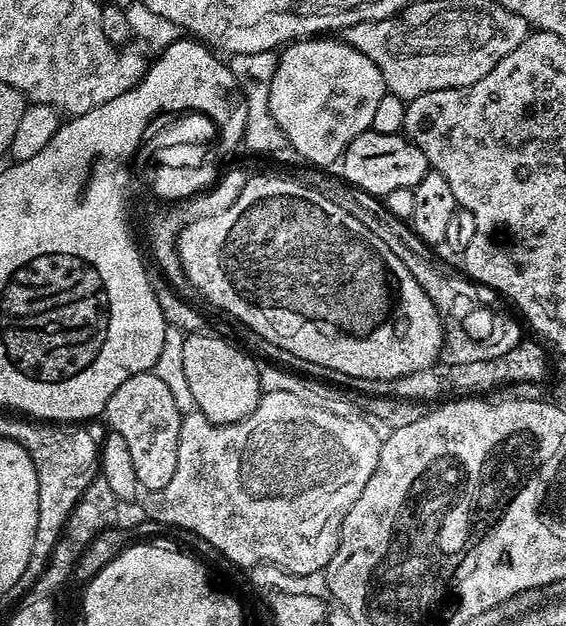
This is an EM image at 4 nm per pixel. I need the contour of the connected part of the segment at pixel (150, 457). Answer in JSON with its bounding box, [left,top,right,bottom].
[104,370,182,492]

